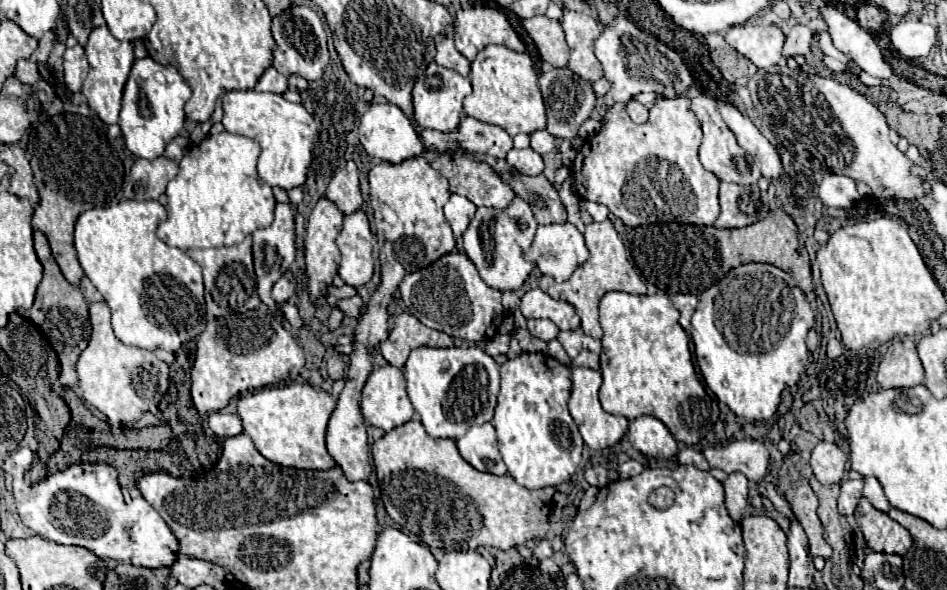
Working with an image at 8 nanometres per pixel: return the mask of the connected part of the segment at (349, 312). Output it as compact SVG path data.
M354 295L350 299L340 299L338 301L338 309L346 315L346 317L354 317L358 319L362 315L362 307L364 307L364 301L360 295Z

